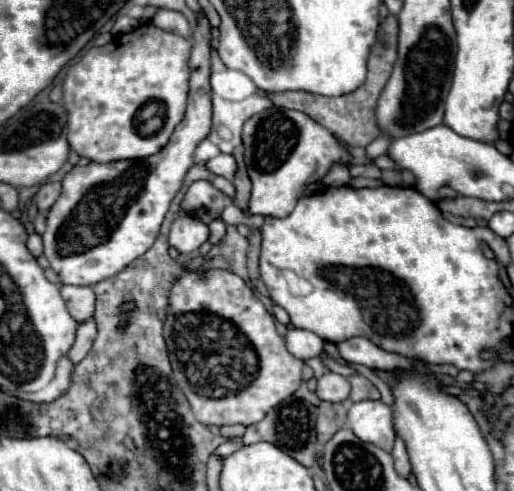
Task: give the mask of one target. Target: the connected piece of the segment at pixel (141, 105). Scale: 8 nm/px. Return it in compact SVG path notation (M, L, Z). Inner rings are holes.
M151 23L117 37L105 47L89 49L63 81L63 105L69 113L69 145L71 149L97 163L117 159L139 159L157 153L167 145L175 125L183 121L189 93L189 55L191 43L175 33L153 27Z

